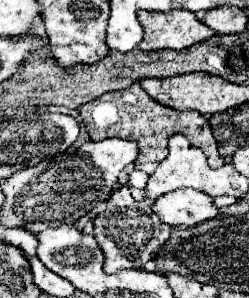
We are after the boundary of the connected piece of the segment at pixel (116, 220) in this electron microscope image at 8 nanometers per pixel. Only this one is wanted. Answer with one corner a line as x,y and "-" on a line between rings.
121,186
119,190
115,190
111,194
111,198
107,200
107,210
101,212
95,220
95,230
93,236
99,242
99,248
105,254
105,262
103,262
103,270
107,274
113,274
117,270
123,268
137,268
143,270
145,262
153,260
155,254
161,250
161,246
167,242
169,238
169,226
163,224
155,212
151,210
151,198
147,198
145,202
135,202
129,194
127,186

